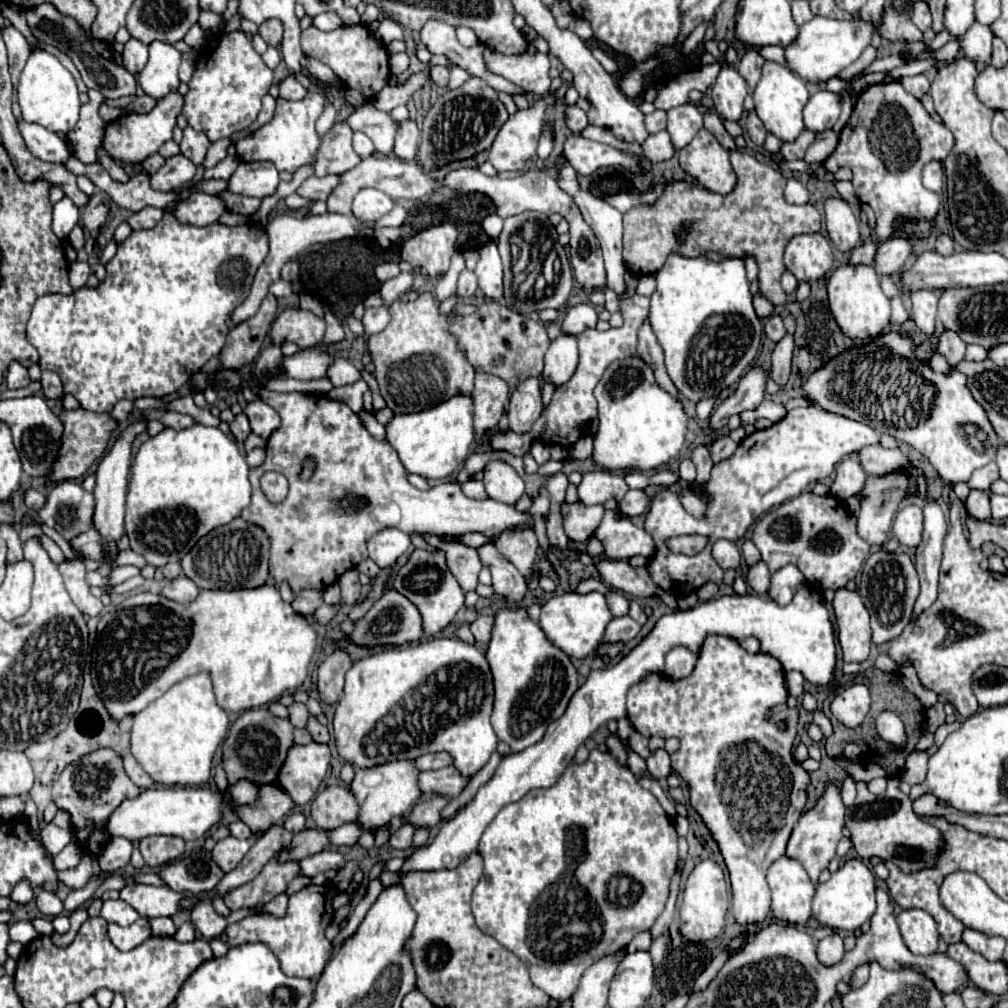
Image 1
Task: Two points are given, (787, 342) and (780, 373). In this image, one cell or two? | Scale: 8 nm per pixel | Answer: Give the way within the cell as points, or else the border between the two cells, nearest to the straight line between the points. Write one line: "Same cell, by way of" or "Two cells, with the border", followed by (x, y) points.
Same cell, by way of (782, 358)

